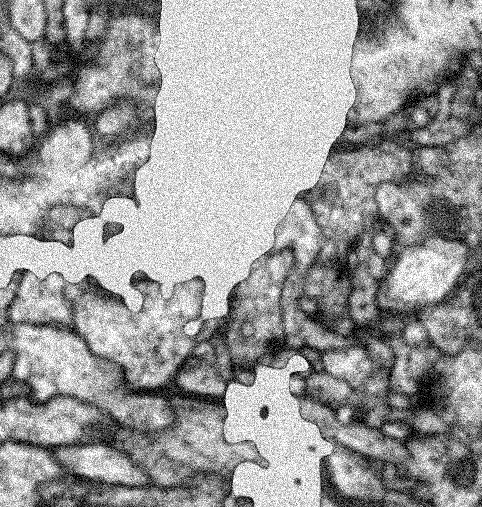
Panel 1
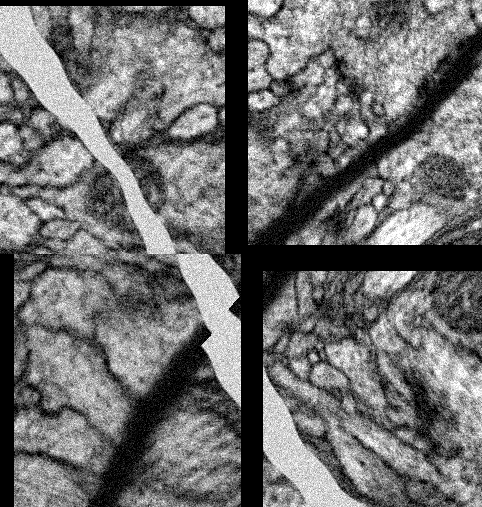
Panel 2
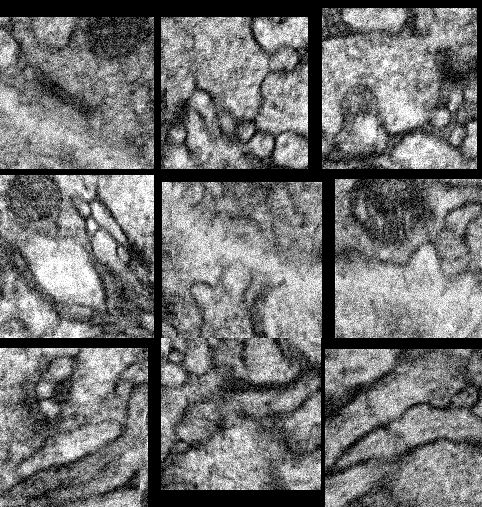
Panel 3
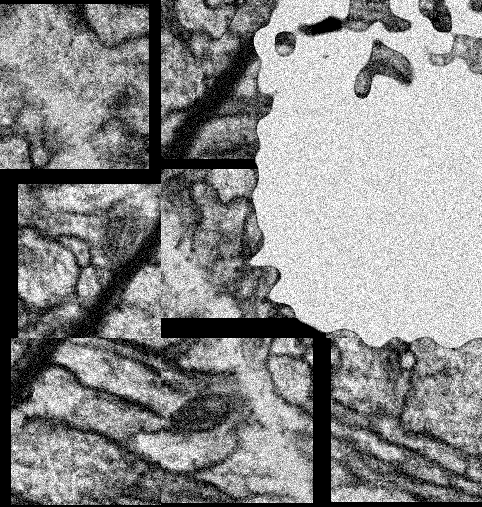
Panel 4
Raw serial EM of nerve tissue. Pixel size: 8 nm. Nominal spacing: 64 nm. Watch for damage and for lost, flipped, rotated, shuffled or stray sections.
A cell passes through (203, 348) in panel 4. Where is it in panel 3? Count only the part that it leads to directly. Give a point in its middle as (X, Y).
(266, 365)

